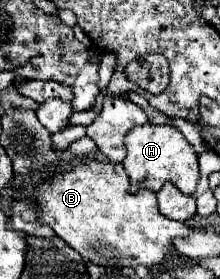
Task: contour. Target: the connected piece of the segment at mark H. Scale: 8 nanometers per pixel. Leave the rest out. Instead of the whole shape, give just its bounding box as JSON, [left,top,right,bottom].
[122,125,200,195]

